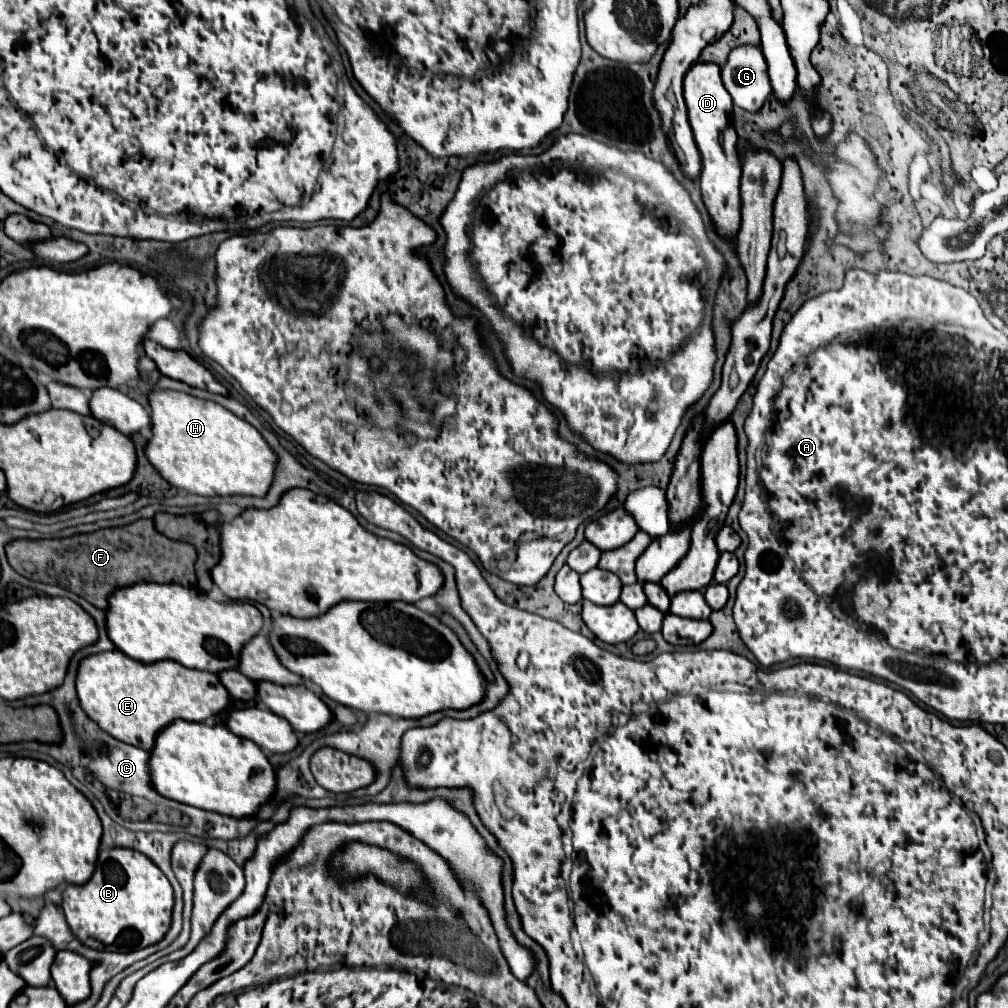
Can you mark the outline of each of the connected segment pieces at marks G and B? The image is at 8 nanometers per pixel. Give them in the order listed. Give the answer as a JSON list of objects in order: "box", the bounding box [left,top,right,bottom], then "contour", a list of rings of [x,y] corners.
[{"box":[721,46,771,112],"contour":[[[759,46],[735,48],[721,68],[721,78],[733,104],[747,112],[759,112],[771,94],[767,64]]]},{"box":[63,848,173,952],"contour":[[[111,848],[101,850],[95,874],[83,886],[67,886],[63,910],[71,932],[89,948],[133,952],[163,940],[171,926],[173,888],[165,874],[143,854]]]}]

